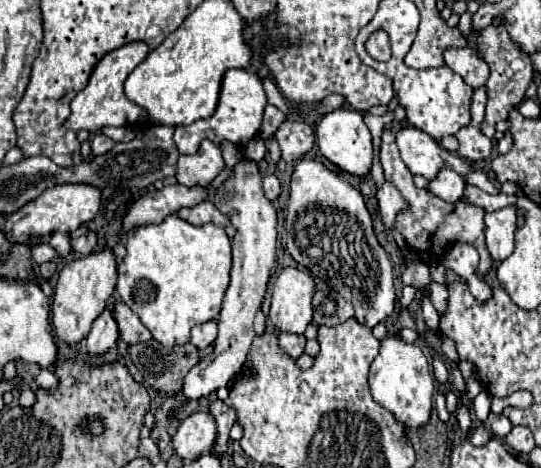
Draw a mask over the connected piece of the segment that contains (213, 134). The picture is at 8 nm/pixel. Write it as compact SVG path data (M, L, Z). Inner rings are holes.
M228 69L222 81L216 113L210 119L200 119L192 125L176 127L174 133L176 147L180 153L196 153L204 139L210 139L218 147L222 145L222 141L230 141L238 147L246 147L248 141L252 141L260 129L264 107L266 107L266 93L262 87L262 79L254 73L248 73L246 69Z

